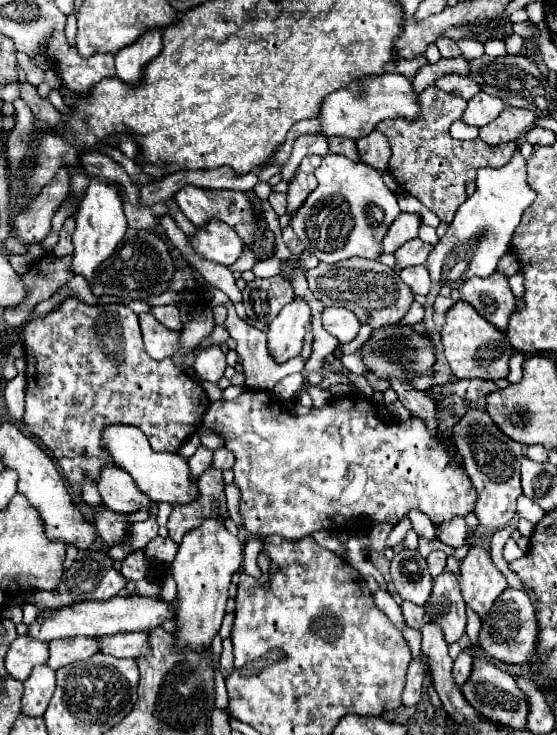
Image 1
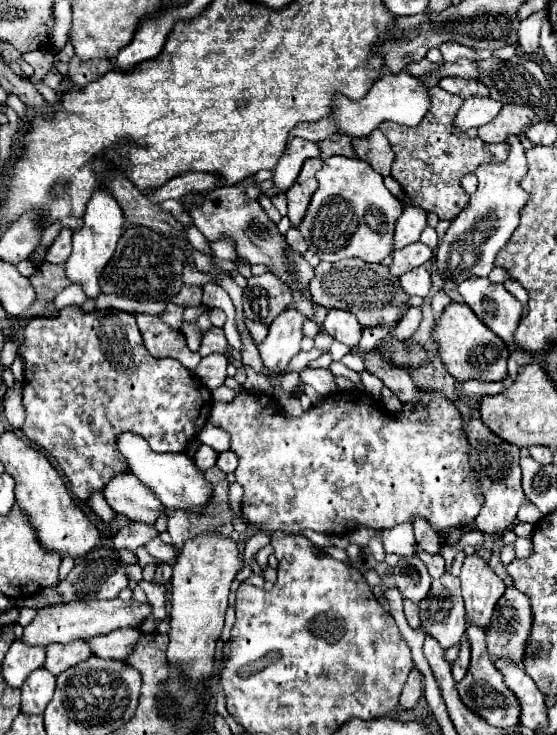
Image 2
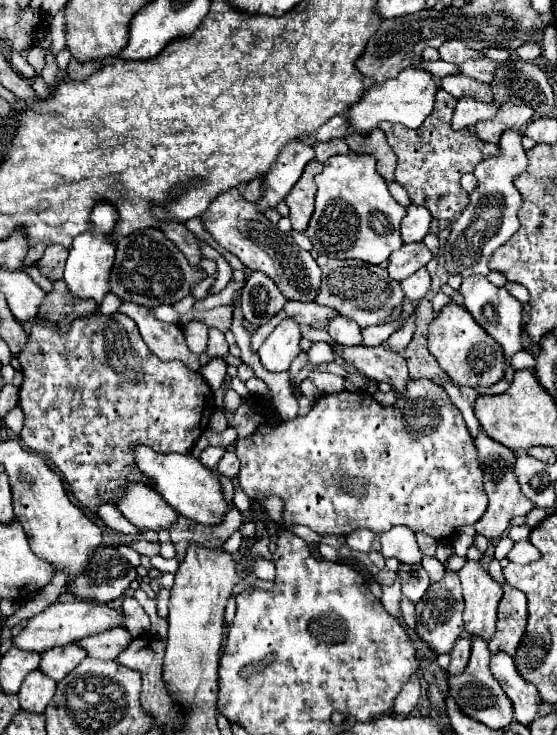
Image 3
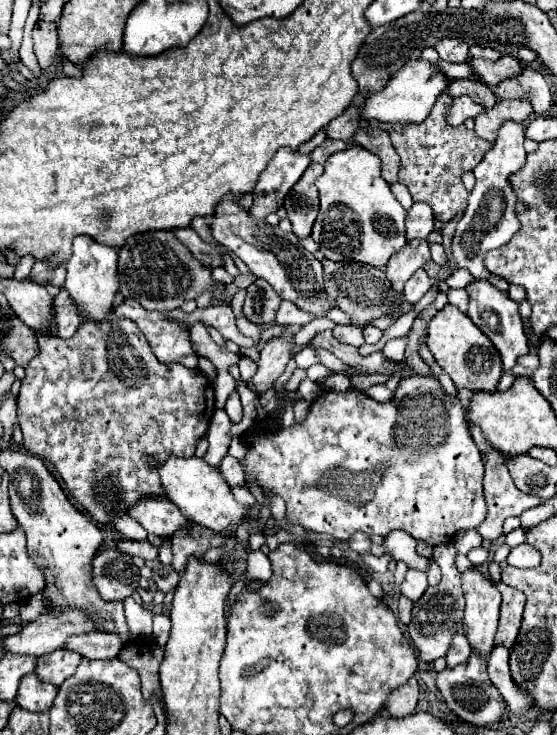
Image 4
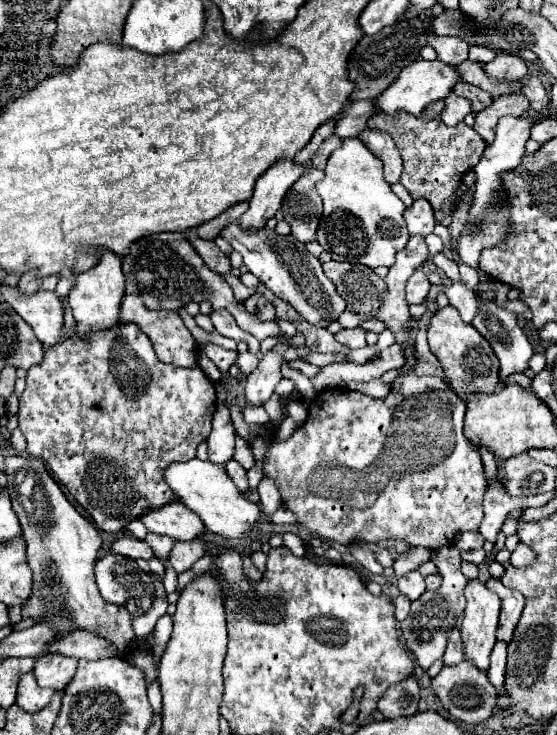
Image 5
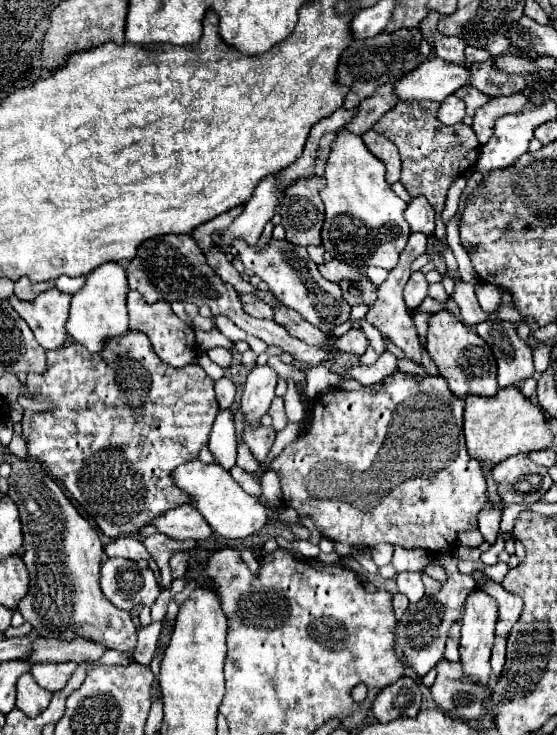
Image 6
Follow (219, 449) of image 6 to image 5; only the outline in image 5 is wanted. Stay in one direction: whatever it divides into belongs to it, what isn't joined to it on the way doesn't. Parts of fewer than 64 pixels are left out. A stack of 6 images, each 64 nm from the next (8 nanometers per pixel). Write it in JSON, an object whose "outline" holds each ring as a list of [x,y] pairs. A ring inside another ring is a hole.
{"outline":[[[222,404],[212,418],[212,430],[208,436],[208,460],[214,464],[226,464],[234,454],[234,426],[228,408]]]}

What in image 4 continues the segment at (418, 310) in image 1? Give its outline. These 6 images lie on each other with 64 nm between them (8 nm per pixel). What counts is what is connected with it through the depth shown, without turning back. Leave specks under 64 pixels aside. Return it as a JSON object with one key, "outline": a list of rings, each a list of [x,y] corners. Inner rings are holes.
{"outline":[[[402,336],[402,338],[392,338],[388,342],[388,346],[384,346],[384,356],[388,360],[394,360],[394,362],[400,362],[404,360],[404,350],[406,350],[406,344],[408,344],[408,338]]]}

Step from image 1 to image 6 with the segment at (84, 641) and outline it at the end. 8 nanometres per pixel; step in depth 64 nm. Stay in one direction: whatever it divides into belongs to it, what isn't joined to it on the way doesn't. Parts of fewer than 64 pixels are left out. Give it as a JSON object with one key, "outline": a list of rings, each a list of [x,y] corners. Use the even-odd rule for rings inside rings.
{"outline":[[[38,662],[38,664],[32,666],[32,676],[36,678],[36,682],[42,688],[46,688],[50,692],[56,692],[56,690],[62,690],[68,684],[68,680],[70,680],[72,672],[76,670],[76,666],[78,664],[72,664],[72,662],[60,662],[60,664],[56,664],[56,662]]]}

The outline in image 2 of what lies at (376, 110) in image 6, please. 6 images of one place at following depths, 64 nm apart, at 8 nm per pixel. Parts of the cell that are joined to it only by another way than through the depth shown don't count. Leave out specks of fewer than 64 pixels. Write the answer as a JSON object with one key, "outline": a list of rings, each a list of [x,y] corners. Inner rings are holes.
{"outline":[[[324,118],[324,120],[318,120],[318,122],[312,122],[312,124],[298,124],[292,132],[290,132],[290,140],[294,136],[300,136],[300,138],[308,138],[308,140],[316,140],[316,142],[322,142],[324,138],[328,138],[330,134],[334,134],[334,124],[330,118]]]}

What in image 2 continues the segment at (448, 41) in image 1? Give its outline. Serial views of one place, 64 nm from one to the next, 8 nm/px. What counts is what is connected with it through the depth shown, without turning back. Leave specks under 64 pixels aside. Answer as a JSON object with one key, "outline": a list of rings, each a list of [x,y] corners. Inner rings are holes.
{"outline":[[[444,42],[444,44],[440,46],[440,52],[442,52],[443,61],[445,62],[456,62],[458,58],[464,57],[477,62],[478,60],[485,60],[489,57],[488,50],[474,52],[468,47],[456,44],[456,42]]]}

